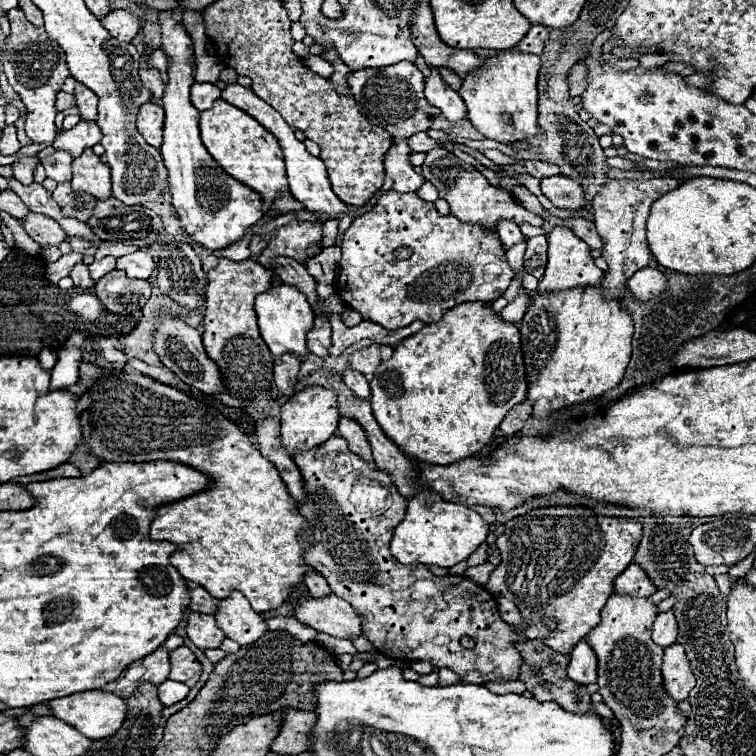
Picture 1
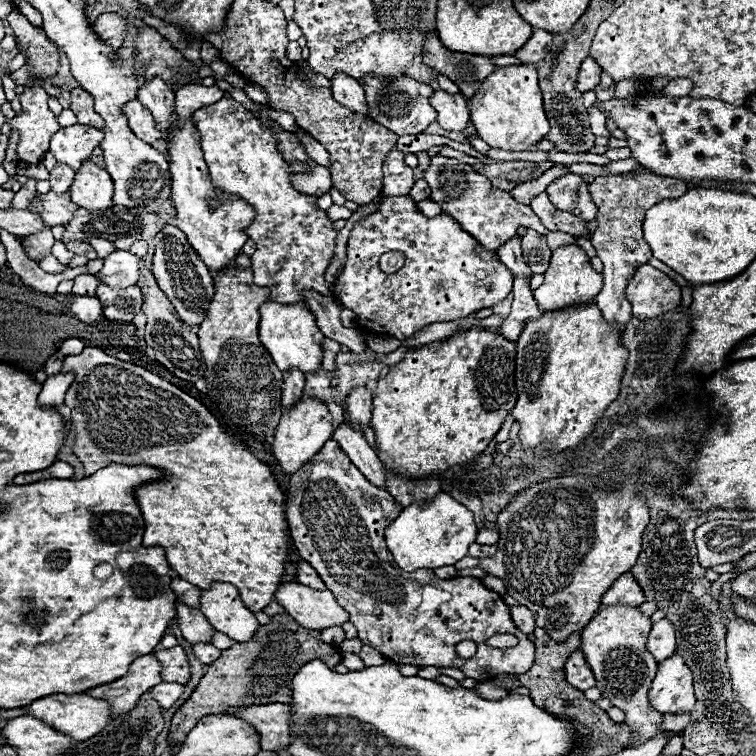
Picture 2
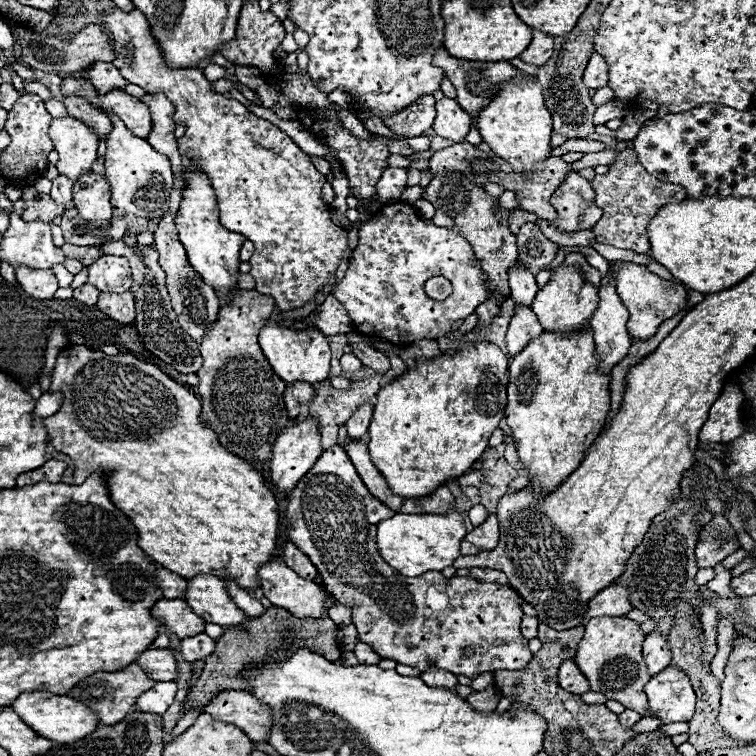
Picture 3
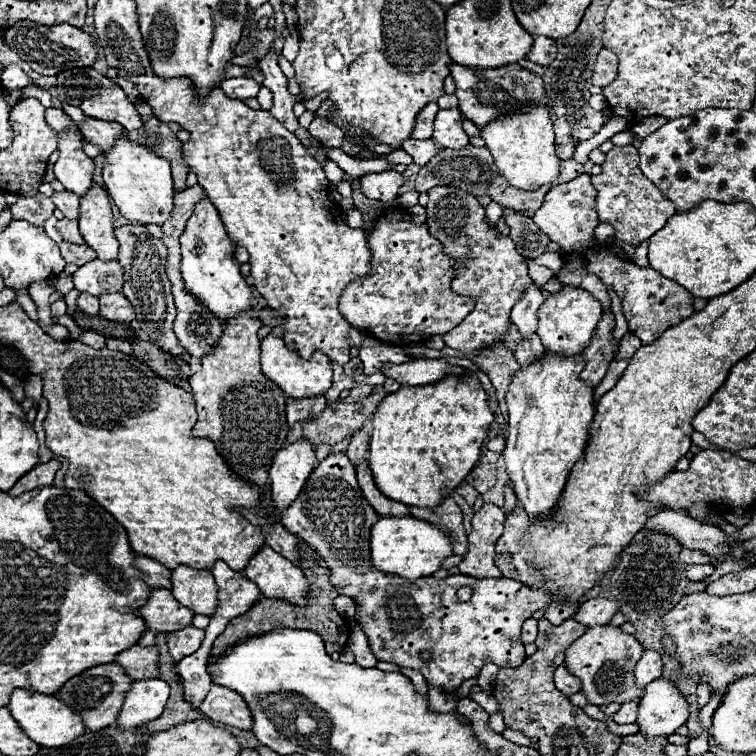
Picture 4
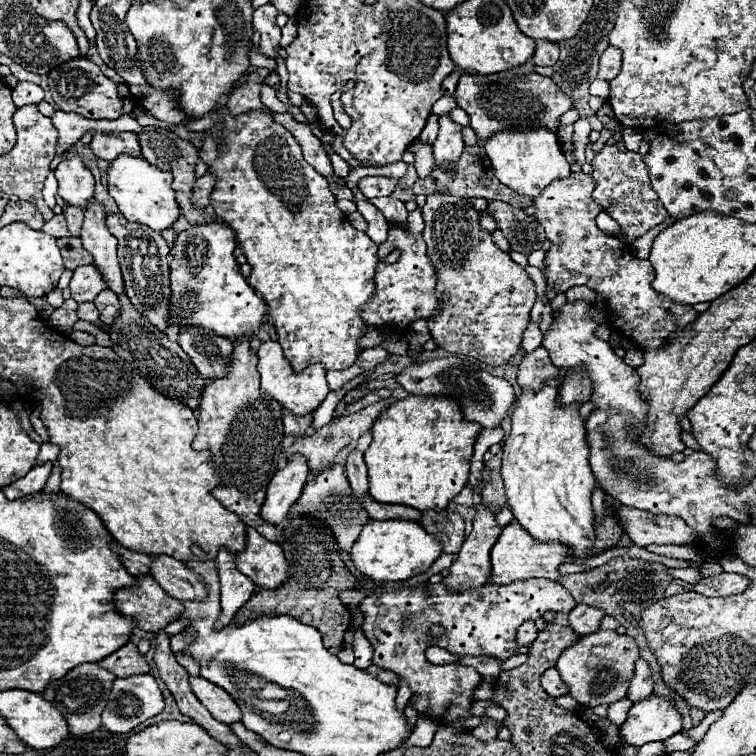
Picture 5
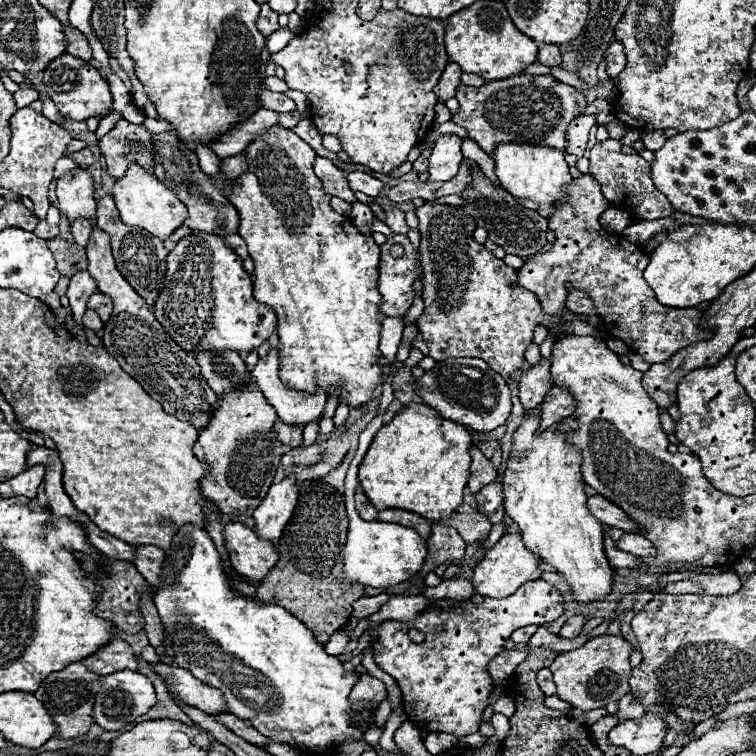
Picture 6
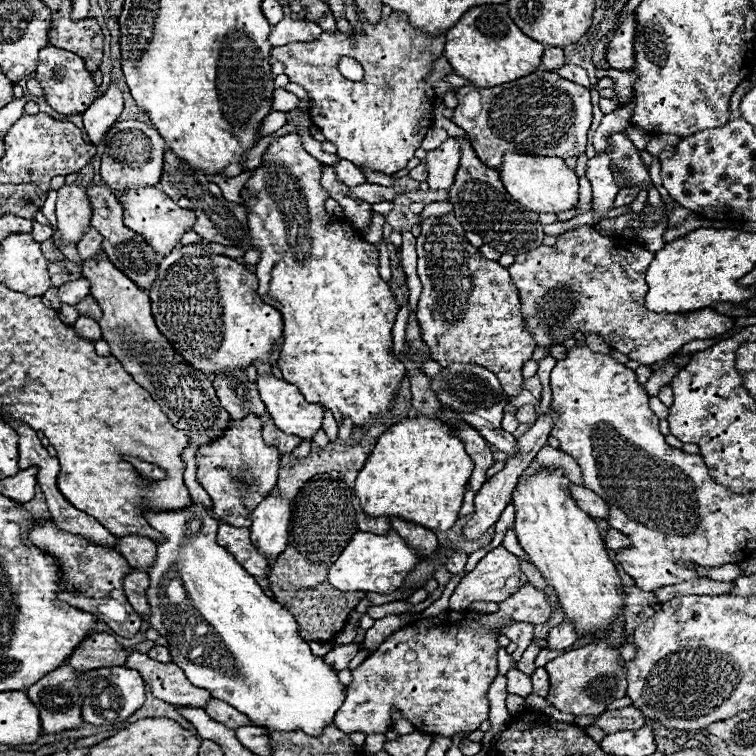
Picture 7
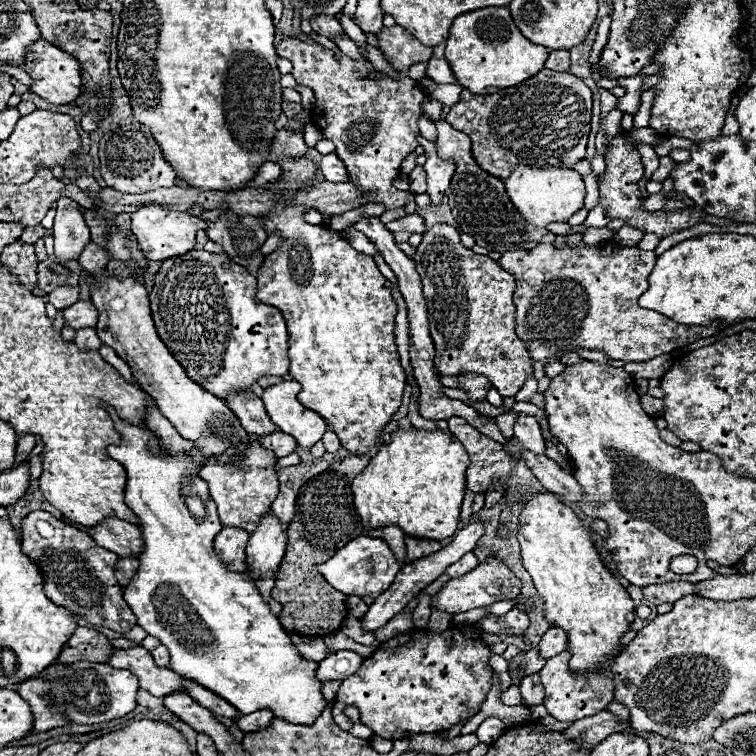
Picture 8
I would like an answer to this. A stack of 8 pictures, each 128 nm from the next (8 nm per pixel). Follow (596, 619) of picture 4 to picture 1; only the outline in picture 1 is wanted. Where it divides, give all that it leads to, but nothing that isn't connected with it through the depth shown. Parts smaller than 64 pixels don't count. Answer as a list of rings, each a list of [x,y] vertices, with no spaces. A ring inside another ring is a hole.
[[[630,564],[616,580],[614,580],[614,592],[638,596],[638,598],[650,598],[658,588],[646,578],[646,572],[638,564]]]

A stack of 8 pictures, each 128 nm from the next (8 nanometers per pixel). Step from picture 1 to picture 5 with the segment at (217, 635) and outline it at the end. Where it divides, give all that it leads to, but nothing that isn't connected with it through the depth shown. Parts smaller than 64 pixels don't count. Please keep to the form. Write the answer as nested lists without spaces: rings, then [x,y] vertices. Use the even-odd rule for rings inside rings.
[[[140,576],[136,580],[136,588],[114,594],[114,604],[118,612],[132,616],[138,628],[158,632],[182,616],[182,602],[168,596],[152,576]]]

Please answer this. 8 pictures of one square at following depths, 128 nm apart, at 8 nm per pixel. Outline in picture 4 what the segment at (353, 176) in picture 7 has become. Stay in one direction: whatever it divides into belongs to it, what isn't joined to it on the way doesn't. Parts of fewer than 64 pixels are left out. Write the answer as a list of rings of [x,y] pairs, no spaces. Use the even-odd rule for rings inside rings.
[[[388,170],[388,172],[380,172],[380,174],[362,176],[360,184],[362,184],[362,192],[368,198],[390,202],[390,200],[398,198],[398,190],[404,184],[404,176],[400,172]]]

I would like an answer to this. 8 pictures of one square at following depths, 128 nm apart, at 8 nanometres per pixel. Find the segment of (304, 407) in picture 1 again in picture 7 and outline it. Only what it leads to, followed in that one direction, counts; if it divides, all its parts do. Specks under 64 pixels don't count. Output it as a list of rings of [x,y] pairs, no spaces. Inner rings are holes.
[[[270,494],[252,512],[252,542],[270,560],[278,558],[288,542],[288,522],[290,522],[290,500]]]

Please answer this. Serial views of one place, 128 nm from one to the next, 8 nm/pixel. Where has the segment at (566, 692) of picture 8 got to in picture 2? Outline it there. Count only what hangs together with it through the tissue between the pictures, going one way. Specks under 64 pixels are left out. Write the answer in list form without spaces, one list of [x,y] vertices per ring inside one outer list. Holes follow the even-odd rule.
[[[606,606],[600,608],[598,614],[590,620],[590,624],[582,630],[582,652],[594,670],[596,686],[602,692],[602,698],[608,698],[612,706],[624,712],[624,724],[632,728],[632,736],[628,746],[638,746],[640,742],[648,742],[650,736],[662,734],[662,712],[654,710],[648,698],[648,690],[656,676],[654,656],[646,650],[648,634],[652,622],[650,616],[644,616],[634,606]]]

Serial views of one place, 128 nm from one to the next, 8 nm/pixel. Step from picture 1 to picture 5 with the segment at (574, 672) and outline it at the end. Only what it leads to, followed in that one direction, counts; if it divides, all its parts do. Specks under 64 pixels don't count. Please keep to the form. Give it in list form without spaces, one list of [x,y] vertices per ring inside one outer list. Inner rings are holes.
[[[556,668],[546,670],[546,674],[542,676],[542,688],[550,694],[550,696],[564,696],[568,694],[568,686],[562,682],[560,674]]]

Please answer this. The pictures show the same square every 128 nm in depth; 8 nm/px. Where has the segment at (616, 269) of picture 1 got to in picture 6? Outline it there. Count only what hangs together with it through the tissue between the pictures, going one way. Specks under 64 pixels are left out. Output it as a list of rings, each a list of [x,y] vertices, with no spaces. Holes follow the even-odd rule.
[[[608,138],[590,148],[590,174],[600,182],[604,198],[618,210],[630,210],[632,224],[668,218],[674,208],[650,180],[650,162],[646,162],[640,154],[622,154],[620,146],[622,144],[618,140]],[[554,386],[542,402],[542,424],[540,424],[540,428],[546,430],[554,422],[566,420],[570,414],[574,414],[576,404],[578,402],[574,400],[574,396],[568,390]]]

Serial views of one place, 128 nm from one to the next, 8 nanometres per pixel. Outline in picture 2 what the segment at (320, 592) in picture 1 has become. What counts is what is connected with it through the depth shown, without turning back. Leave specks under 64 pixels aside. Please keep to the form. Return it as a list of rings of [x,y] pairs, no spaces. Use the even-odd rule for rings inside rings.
[[[304,560],[298,562],[298,582],[302,582],[304,586],[314,586],[314,590],[316,588],[318,590],[326,590],[326,584],[320,580],[316,570],[308,562],[304,562]]]

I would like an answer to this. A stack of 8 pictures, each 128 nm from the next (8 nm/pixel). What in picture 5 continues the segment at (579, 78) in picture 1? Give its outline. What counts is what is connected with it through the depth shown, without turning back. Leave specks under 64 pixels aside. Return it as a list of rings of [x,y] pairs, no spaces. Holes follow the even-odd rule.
[[[614,46],[606,48],[602,58],[600,58],[600,72],[598,72],[598,78],[600,80],[612,80],[618,76],[620,72],[620,66],[622,66],[622,52]]]

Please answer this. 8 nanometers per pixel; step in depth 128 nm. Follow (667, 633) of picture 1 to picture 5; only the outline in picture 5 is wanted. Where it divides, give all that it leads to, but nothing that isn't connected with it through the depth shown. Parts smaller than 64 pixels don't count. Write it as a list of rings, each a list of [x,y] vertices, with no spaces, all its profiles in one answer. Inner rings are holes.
[[[638,659],[626,698],[630,698],[632,702],[640,702],[640,700],[644,700],[646,696],[652,694],[652,688],[654,688],[652,670],[650,670],[650,666],[648,666],[646,660]]]

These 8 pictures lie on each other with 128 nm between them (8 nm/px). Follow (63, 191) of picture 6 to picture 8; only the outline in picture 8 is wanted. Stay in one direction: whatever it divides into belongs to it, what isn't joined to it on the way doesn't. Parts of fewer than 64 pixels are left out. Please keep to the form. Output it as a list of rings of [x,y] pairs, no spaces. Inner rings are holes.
[[[60,198],[56,206],[56,218],[54,218],[54,252],[60,262],[64,260],[76,260],[84,246],[90,242],[90,228],[84,222],[84,214],[80,212],[80,206],[70,198]]]

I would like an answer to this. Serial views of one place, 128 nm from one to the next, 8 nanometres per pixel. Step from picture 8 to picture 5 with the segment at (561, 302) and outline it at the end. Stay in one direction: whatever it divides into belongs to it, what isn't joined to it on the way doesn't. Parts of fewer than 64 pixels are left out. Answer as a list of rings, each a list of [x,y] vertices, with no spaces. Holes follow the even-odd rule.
[[[580,172],[552,182],[536,198],[534,218],[552,242],[542,274],[548,284],[554,284],[556,292],[566,292],[572,286],[588,286],[602,292],[608,300],[608,308],[616,314],[616,318],[608,318],[608,322],[622,334],[634,332],[634,342],[640,348],[658,348],[674,330],[694,322],[698,312],[690,304],[676,304],[670,302],[670,298],[664,298],[664,294],[658,294],[652,288],[654,268],[650,262],[634,258],[630,254],[630,245],[598,230],[594,220],[602,208],[594,204],[592,190],[592,176]]]

